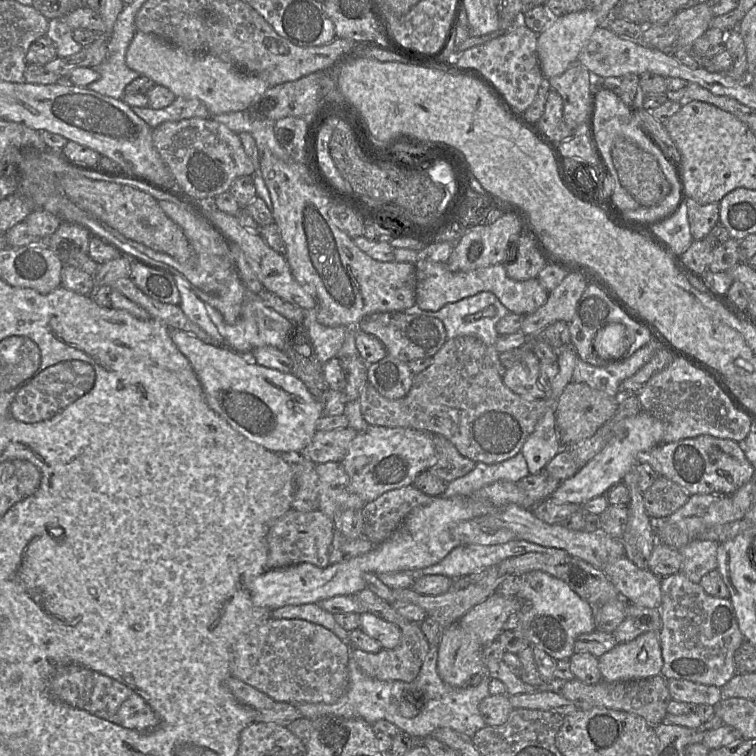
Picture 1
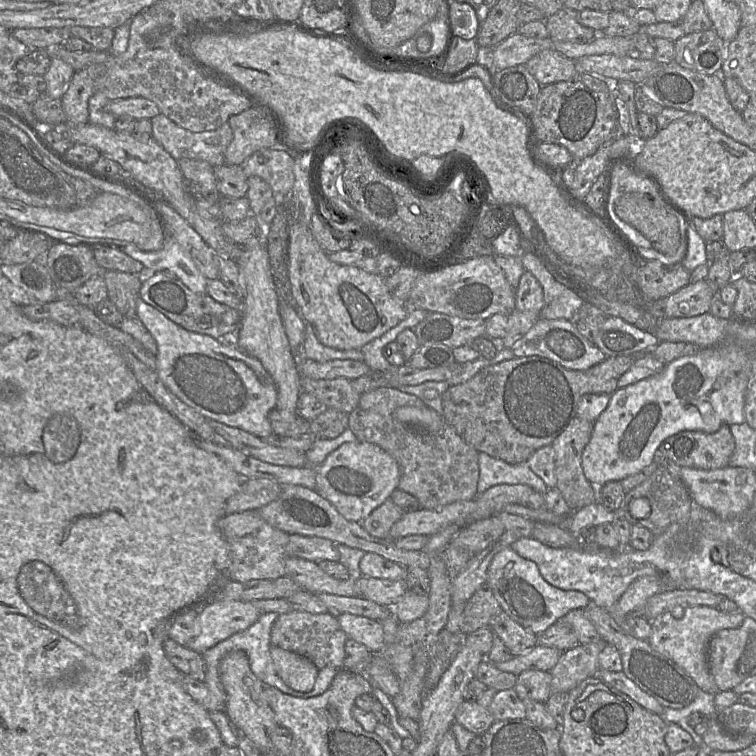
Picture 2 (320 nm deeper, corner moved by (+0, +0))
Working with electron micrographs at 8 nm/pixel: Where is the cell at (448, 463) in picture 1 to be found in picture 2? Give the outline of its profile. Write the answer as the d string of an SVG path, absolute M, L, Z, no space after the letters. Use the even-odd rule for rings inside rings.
M397 388L367 391L361 394L356 408L347 414L347 428L358 441L381 447L397 461L400 467L398 489L415 496L421 508L437 509L455 501L474 499L478 495L479 452L449 425L435 434L427 434L398 422L393 412L402 406L425 404L417 396Z

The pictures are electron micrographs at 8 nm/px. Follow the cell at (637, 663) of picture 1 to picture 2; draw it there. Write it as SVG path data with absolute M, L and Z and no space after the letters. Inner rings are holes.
M689 606L680 617L675 617L672 612L666 612L653 620L652 632L647 641L655 651L680 666L702 691L715 695L719 690L709 669L709 642L720 630L740 627L744 619L745 615L741 611L723 613L716 607Z

